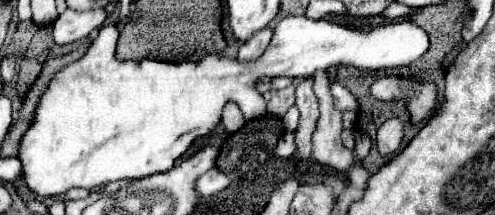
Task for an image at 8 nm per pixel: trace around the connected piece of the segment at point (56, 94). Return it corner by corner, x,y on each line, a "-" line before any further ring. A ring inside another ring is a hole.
306,16
282,18
272,34
266,52
258,60
240,62
224,54
208,54
200,62
160,62
160,60
120,60
116,56
118,28
104,26
82,58
54,72
48,90
40,96
34,120
20,138
16,158
22,162
22,182
38,198
52,198
70,188
102,188
124,178
144,178
156,172
168,172
174,162
200,138
214,134
222,120
222,108
228,102
238,104
247,120
266,114
267,103
256,90
262,78
274,76
312,76
314,70
328,70
334,64
352,64
356,68
392,68
418,60
428,50
428,34
416,24
386,22
368,30
350,30
330,20
310,20

